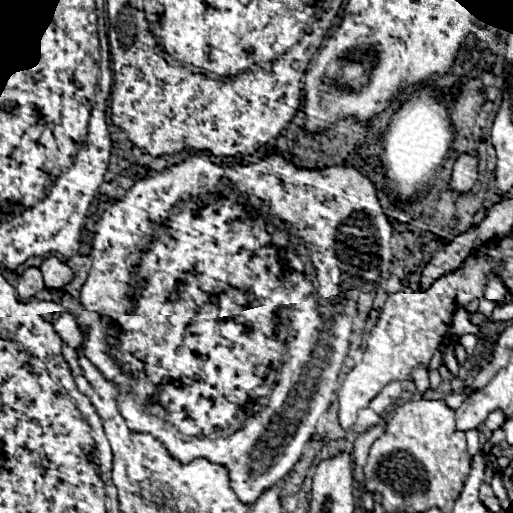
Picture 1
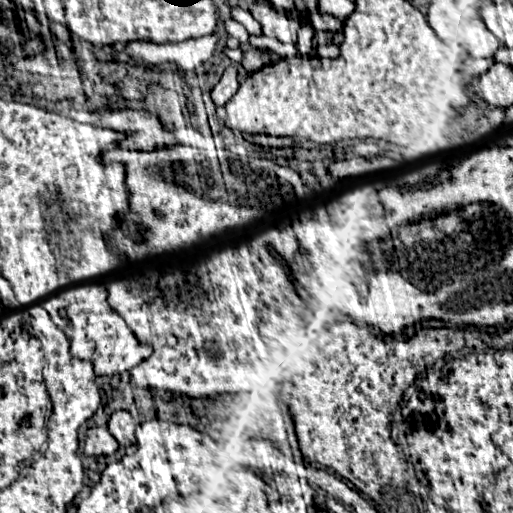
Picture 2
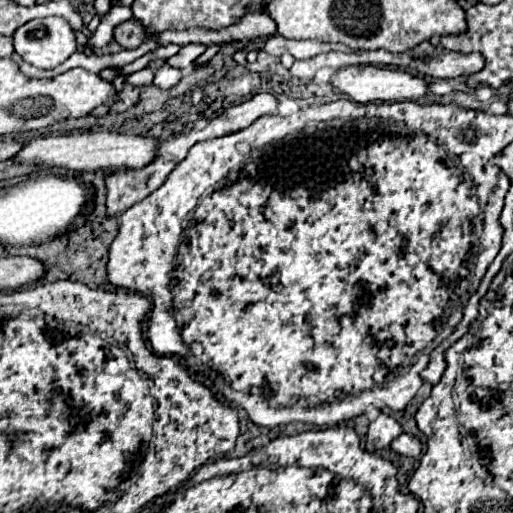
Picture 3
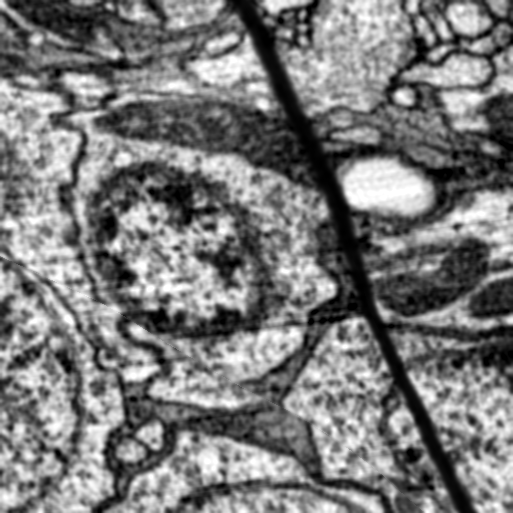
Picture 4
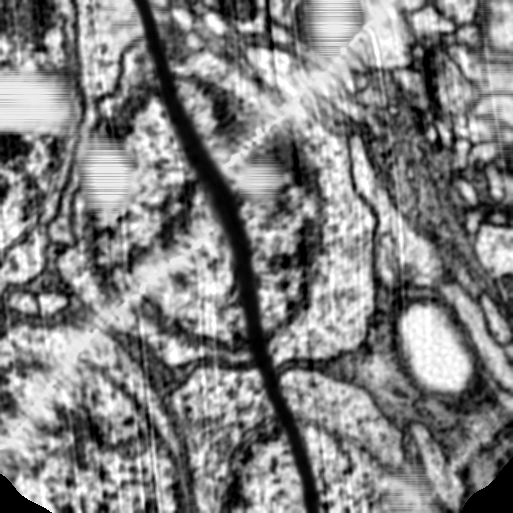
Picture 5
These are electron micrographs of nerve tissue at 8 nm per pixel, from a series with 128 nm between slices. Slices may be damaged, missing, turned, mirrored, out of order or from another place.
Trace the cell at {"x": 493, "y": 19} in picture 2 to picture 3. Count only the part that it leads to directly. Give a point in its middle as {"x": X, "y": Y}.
{"x": 45, "y": 43}

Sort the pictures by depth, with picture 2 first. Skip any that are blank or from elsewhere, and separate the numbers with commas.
2, 4, 1, 5, 3

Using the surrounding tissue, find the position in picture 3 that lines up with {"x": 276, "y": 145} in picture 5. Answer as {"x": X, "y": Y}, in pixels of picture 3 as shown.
{"x": 305, "y": 157}

